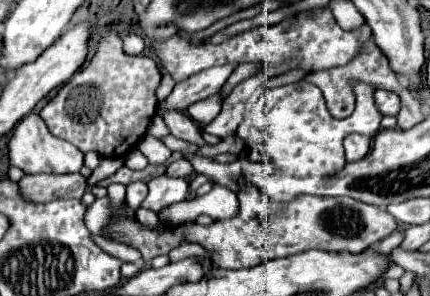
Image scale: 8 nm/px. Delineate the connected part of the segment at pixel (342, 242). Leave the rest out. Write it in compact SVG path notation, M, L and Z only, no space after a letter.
M245 186L239 192L239 214L231 220L213 222L211 226L193 224L187 228L173 228L167 232L155 232L141 226L135 218L119 220L111 226L111 232L119 242L127 242L141 250L143 260L153 260L153 252L169 254L169 250L181 242L199 242L213 256L217 268L251 268L273 258L285 258L311 248L317 250L347 250L359 254L361 250L373 246L375 242L387 238L397 230L395 218L377 206L357 202L353 198L321 198L321 196L299 196L293 202L279 204L267 202L265 196L253 188Z

